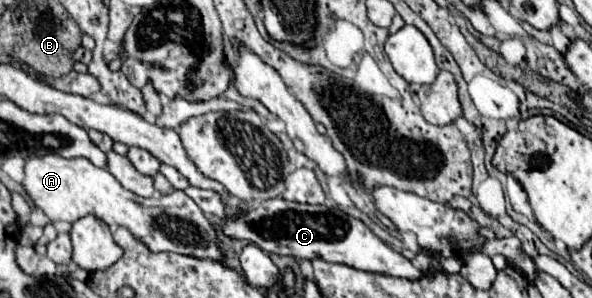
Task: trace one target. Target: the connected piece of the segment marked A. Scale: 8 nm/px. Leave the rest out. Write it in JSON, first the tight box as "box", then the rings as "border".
{"box":[23,155,223,261],"border":[[[61,155],[27,157],[23,187],[33,203],[51,219],[75,223],[85,215],[95,215],[107,225],[123,225],[137,239],[141,239],[151,251],[175,251],[181,255],[213,257],[223,261],[217,249],[217,233],[199,209],[199,205],[187,197],[183,191],[173,191],[169,195],[157,195],[151,199],[139,197],[125,189],[109,171],[95,167],[85,157],[67,159]]]}

